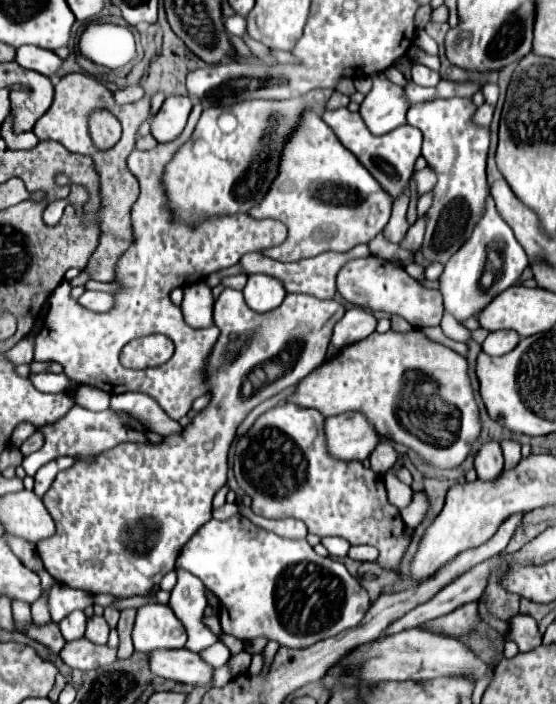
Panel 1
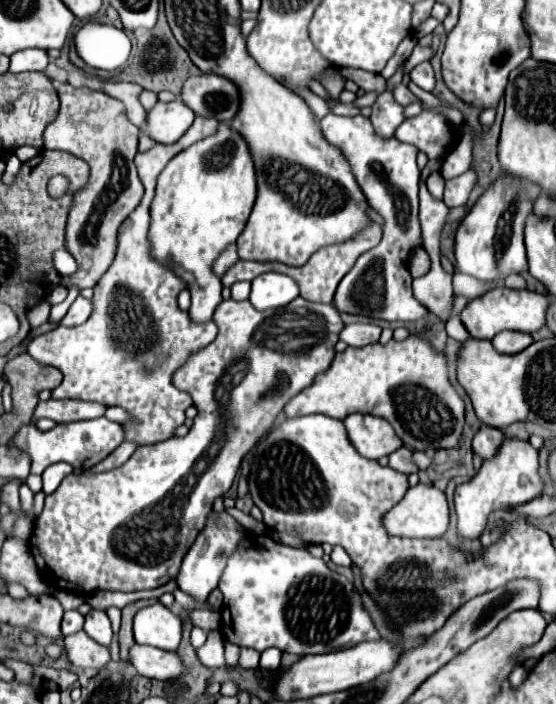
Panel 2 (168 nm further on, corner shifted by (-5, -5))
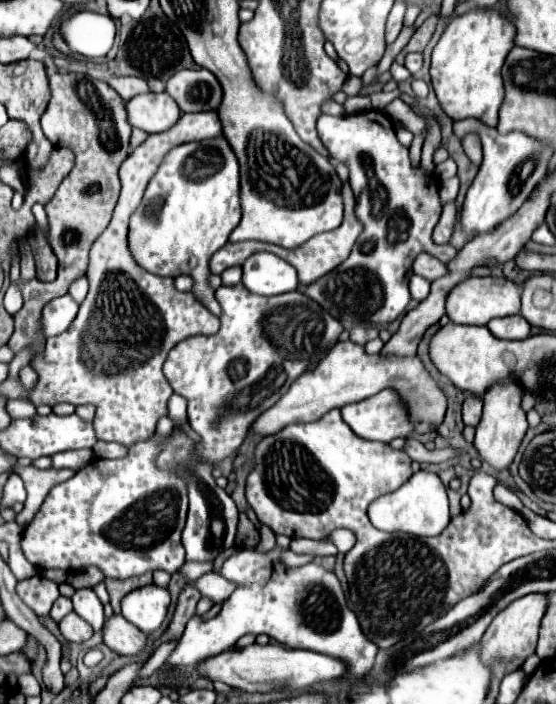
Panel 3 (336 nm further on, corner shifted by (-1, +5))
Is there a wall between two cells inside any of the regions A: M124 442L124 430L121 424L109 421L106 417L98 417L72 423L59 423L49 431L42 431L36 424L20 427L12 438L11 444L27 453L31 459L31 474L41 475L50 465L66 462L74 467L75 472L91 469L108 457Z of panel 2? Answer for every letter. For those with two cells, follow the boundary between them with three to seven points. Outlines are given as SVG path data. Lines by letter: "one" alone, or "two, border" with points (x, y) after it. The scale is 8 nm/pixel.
A: one

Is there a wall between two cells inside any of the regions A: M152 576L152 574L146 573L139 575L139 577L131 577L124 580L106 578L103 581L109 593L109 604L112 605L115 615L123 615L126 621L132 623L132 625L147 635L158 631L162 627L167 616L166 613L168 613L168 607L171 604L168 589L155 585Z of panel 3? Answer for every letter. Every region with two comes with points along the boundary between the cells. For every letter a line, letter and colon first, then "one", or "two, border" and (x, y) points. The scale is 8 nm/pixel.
A: two, border (153, 584), (147, 584), (131, 590), (120, 602), (121, 614)

